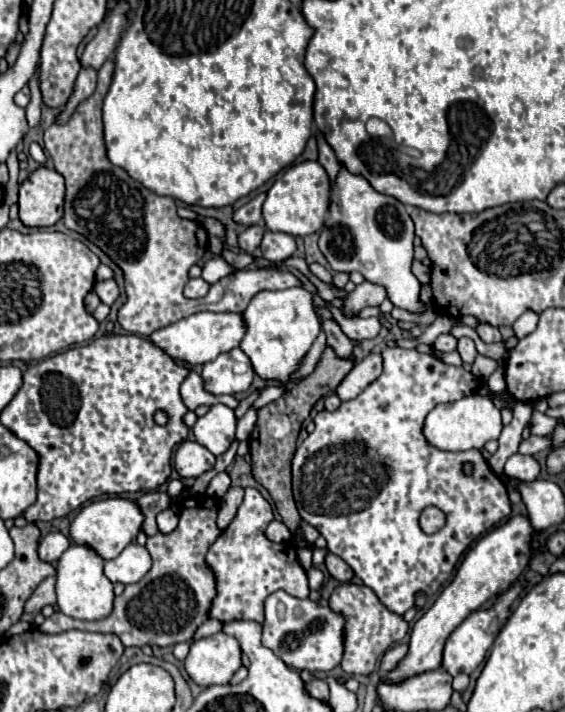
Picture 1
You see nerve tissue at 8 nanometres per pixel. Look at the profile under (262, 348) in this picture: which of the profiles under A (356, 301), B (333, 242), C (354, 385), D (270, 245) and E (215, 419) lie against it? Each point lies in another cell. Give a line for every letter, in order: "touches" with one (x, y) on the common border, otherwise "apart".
A: apart
B: apart
C: apart
D: apart
E: apart

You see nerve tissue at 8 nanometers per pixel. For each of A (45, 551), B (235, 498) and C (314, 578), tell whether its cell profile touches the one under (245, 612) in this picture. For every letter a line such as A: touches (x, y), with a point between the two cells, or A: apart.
A: apart
B: touches (236, 512)
C: touches (308, 582)

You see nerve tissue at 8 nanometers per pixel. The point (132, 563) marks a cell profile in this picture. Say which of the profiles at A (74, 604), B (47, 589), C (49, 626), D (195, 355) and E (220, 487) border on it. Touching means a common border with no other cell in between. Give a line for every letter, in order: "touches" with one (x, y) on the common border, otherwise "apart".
A: touches (105, 575)
B: apart
C: touches (147, 571)
D: apart
E: apart

